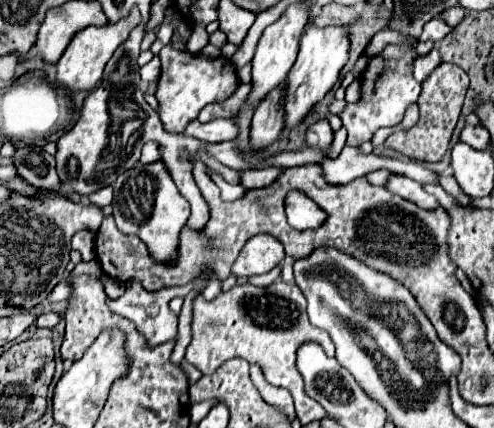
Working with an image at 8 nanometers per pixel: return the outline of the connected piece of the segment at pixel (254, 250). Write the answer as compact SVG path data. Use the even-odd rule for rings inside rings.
M269 234L253 236L245 248L241 250L239 258L235 260L231 274L233 276L255 276L273 270L285 258L283 244L277 242Z

